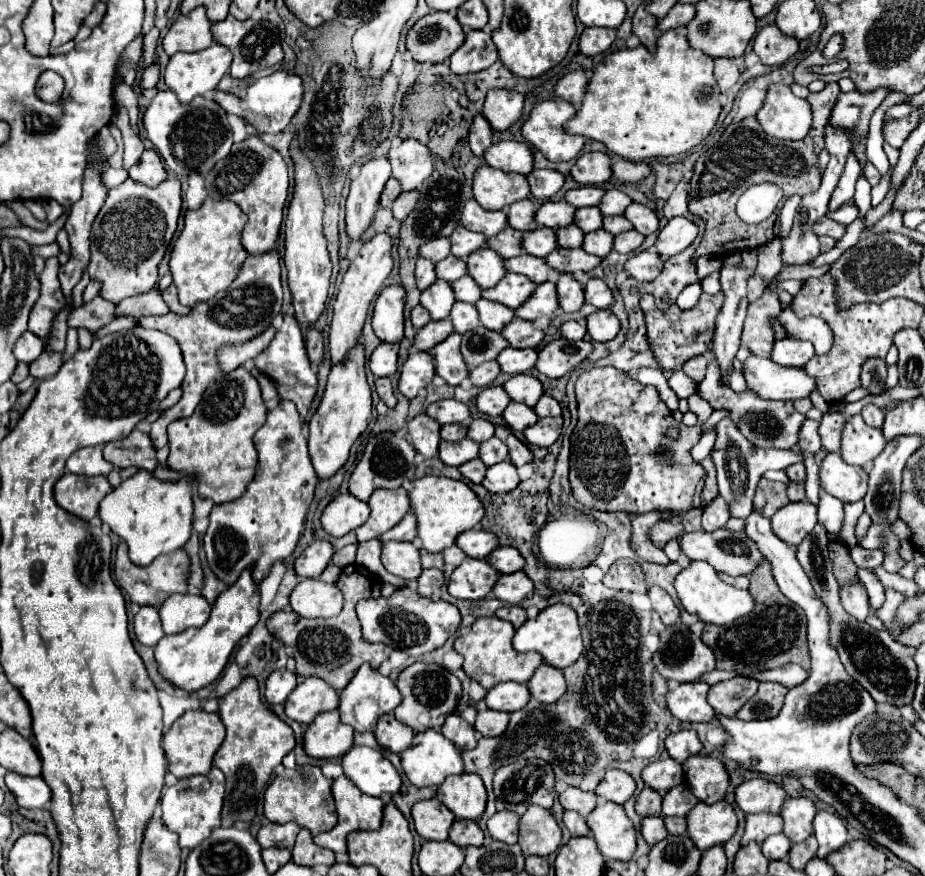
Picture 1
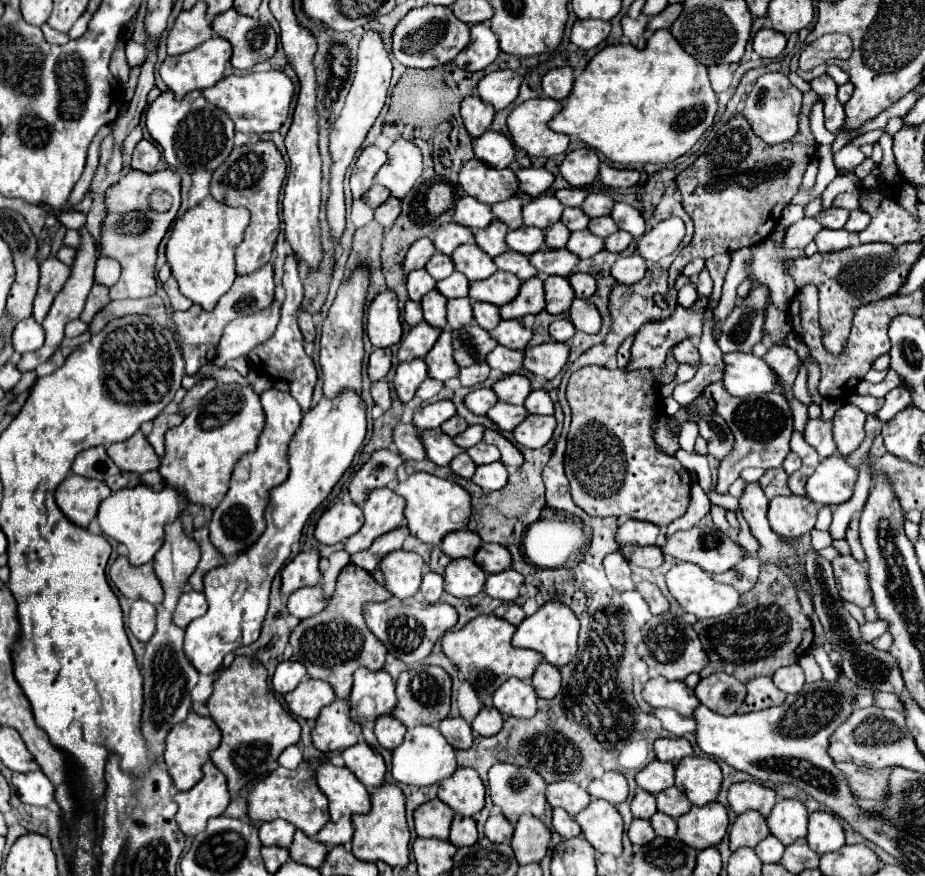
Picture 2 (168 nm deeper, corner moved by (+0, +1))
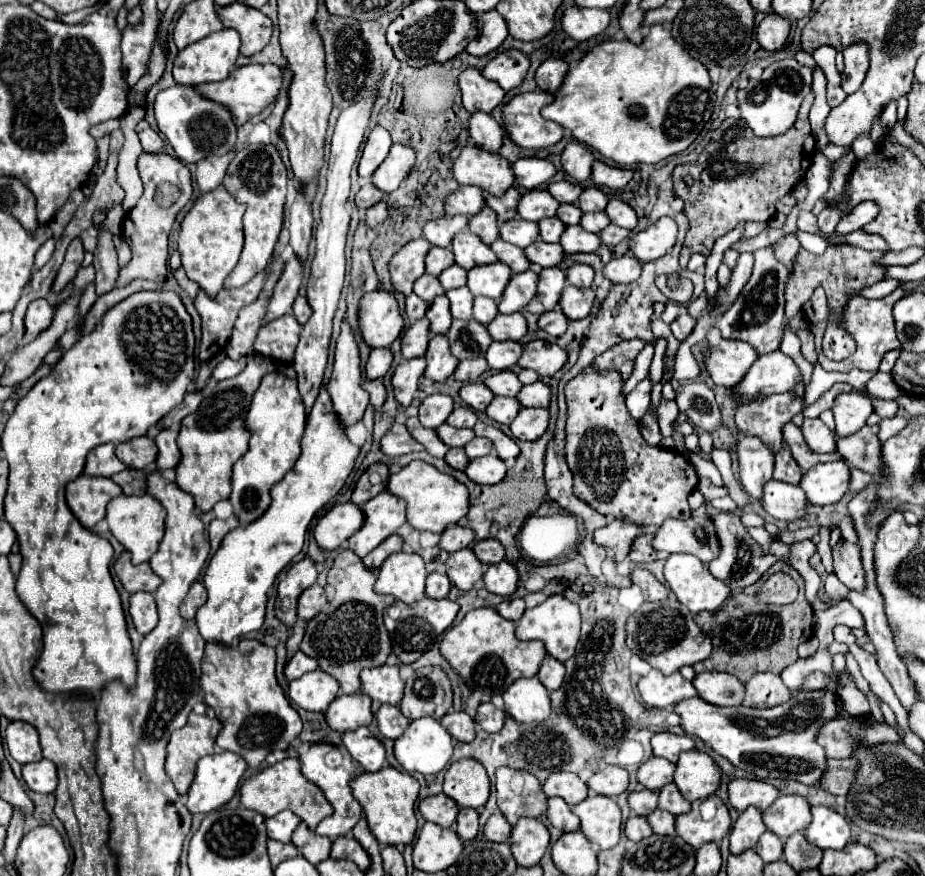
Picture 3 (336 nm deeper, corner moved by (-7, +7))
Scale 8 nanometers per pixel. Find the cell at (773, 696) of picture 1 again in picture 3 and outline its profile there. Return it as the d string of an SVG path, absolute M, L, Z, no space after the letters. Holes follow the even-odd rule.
M757 673L751 677L751 681L745 683L745 707L775 707L779 703L785 703L791 697L791 691L783 685L781 677L775 673Z

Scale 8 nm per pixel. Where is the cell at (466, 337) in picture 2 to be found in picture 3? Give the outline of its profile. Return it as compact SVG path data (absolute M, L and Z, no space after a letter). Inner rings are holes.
M453 319L453 325L447 335L451 343L451 353L457 359L485 357L485 351L493 343L491 335L487 333L487 327L475 319L469 319L469 321Z

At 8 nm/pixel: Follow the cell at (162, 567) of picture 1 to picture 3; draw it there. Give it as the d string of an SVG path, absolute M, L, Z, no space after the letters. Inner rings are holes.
M123 551L119 555L119 559L115 561L115 573L129 593L137 593L139 587L151 587L151 589L141 589L141 591L155 593L155 589L161 585L159 575L153 573L149 563L141 563L141 565L131 563L129 551Z

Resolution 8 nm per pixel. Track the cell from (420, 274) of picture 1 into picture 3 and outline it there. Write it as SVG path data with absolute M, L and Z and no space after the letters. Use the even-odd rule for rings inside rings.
M429 273L421 275L421 277L415 281L413 291L415 291L415 295L421 297L423 301L433 301L437 295L443 295L443 293L445 293L443 287L441 287L441 283L439 283L439 279L437 279L435 275L429 275Z

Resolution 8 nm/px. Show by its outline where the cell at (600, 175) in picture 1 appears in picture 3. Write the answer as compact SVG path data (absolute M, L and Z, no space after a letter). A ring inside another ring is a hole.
M569 143L561 155L563 169L577 181L585 181L591 177L591 165L595 157L589 151L589 147L581 143Z

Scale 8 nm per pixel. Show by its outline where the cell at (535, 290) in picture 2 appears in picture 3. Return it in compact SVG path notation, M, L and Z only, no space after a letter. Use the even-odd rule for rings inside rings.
M523 271L513 275L499 301L499 311L501 313L521 311L535 297L537 281L539 281L539 275L533 271Z

